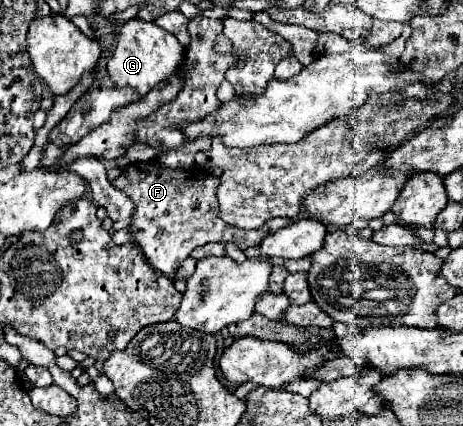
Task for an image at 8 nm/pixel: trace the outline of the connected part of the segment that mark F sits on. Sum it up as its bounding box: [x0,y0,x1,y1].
[111,160,253,276]

